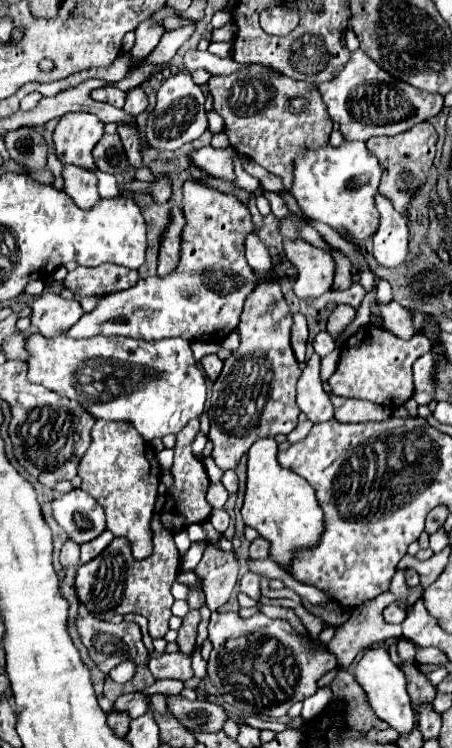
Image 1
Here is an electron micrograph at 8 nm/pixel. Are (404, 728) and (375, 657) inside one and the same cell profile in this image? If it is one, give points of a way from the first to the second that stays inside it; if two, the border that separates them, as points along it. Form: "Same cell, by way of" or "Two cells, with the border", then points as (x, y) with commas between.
Same cell, by way of (402, 725)

